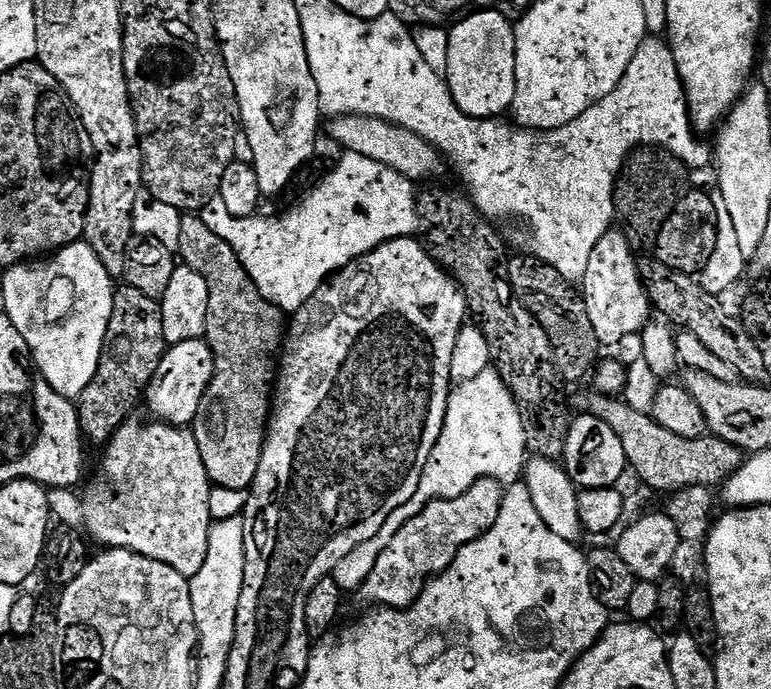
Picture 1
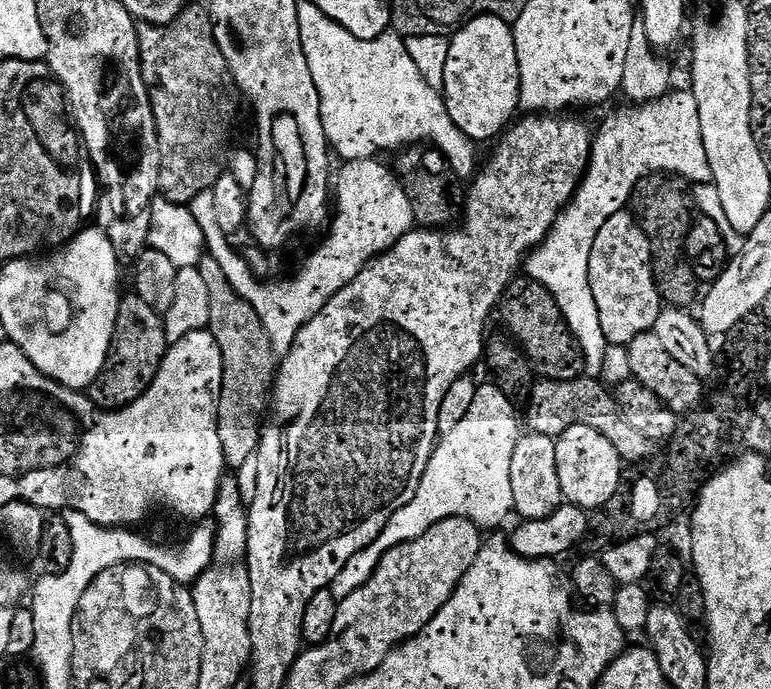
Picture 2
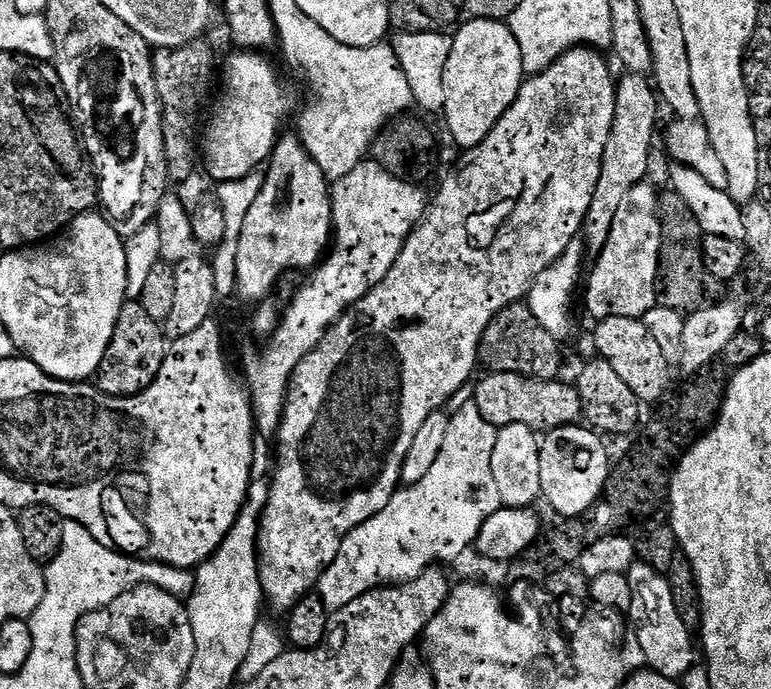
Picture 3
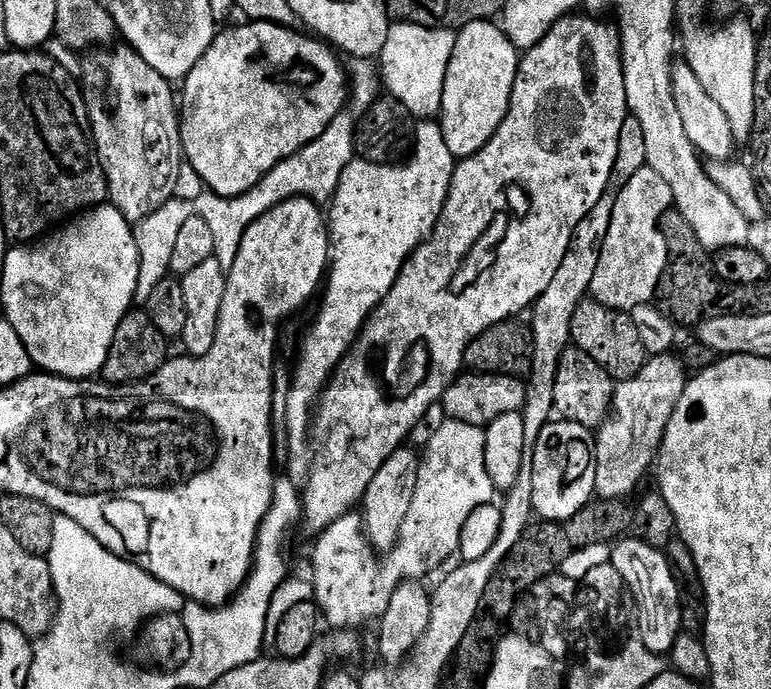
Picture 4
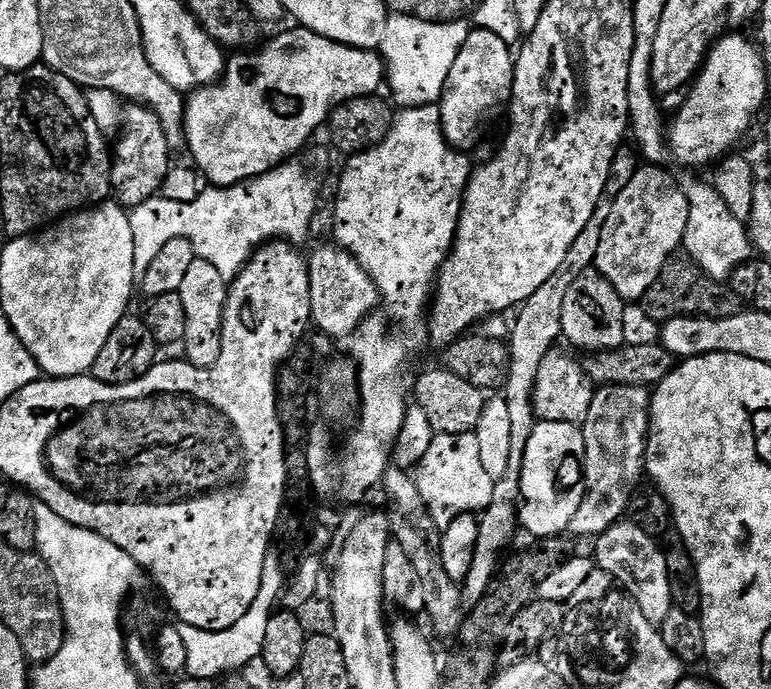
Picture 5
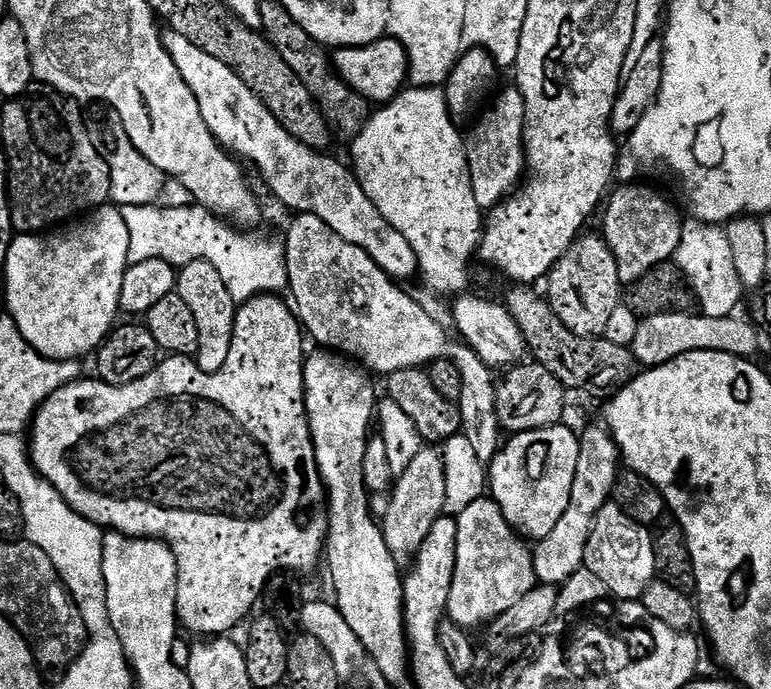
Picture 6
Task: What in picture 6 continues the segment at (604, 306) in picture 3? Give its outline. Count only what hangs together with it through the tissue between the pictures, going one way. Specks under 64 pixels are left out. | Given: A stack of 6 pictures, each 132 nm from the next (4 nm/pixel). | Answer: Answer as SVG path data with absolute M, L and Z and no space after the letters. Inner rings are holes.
M640 182L625 183L607 197L603 209L602 235L614 254L614 262L618 262L618 278L624 286L642 278L642 274L646 274L654 266L671 261L684 229L682 219L680 220L681 213L672 209L673 201L659 196L652 188L655 187Z

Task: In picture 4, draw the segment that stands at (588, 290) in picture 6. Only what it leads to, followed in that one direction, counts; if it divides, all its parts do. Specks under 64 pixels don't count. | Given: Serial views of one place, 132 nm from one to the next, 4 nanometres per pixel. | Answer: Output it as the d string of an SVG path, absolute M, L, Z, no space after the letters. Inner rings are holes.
M585 298L574 312L571 343L594 358L594 362L605 368L613 381L629 380L644 369L646 353L642 338L638 338L638 330L634 330L631 315L615 312L591 298Z

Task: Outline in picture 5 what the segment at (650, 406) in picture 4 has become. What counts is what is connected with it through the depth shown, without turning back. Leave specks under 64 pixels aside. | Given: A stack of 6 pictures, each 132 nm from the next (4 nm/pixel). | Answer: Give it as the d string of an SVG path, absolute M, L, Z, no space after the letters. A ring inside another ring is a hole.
M605 384L592 394L590 414L586 414L584 433L584 497L568 532L595 538L613 528L627 513L633 492L645 475L644 451L648 445L648 406L650 392L638 385Z

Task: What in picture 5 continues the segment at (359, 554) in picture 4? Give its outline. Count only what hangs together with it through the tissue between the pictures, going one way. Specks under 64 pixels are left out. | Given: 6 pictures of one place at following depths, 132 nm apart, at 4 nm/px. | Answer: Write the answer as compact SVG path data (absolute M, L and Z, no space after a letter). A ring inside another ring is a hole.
M475 432L466 434L436 434L430 448L414 472L422 502L436 519L436 527L443 530L454 518L483 513L494 494L494 481L482 467L478 454L478 440Z

